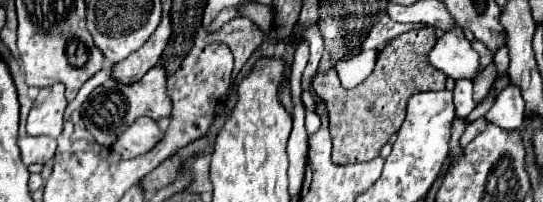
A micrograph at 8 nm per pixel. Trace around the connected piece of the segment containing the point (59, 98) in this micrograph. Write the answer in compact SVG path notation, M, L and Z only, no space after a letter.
M54 83L50 87L40 89L38 99L34 101L26 129L30 135L50 135L58 137L64 127L64 111L68 105L65 97L65 86Z

